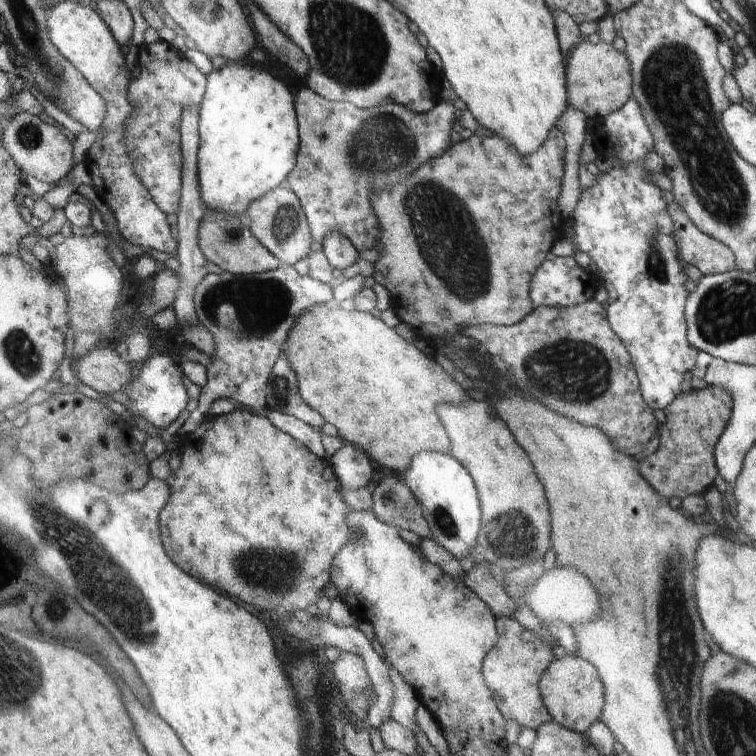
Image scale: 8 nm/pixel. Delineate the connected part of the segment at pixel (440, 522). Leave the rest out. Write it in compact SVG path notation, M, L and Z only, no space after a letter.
M422 452L412 458L402 480L418 500L430 530L434 530L434 540L460 562L466 559L469 549L477 544L480 532L478 492L466 468L452 456L444 456L438 452Z

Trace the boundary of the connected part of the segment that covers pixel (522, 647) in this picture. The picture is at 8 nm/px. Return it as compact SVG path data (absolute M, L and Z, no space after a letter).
M502 617L497 619L498 642L485 656L482 672L497 700L498 708L506 720L514 720L526 728L538 728L552 720L552 716L541 697L539 682L541 674L555 659L550 646L536 633L526 630L516 619Z

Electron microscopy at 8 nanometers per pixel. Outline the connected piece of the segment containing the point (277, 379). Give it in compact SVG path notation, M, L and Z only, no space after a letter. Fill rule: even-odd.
M286 354L276 360L265 386L265 395L267 406L265 410L257 411L259 415L265 416L267 410L278 410L296 416L312 428L320 428L324 424L324 418L318 416L316 410L306 406L306 402L298 394L296 374L290 368L290 360L286 358Z

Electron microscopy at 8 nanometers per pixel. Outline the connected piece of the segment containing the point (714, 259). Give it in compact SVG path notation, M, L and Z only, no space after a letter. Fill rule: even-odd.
M678 203L668 204L667 209L674 219L674 238L686 265L696 266L704 275L727 273L737 268L733 252L718 239L704 234Z

